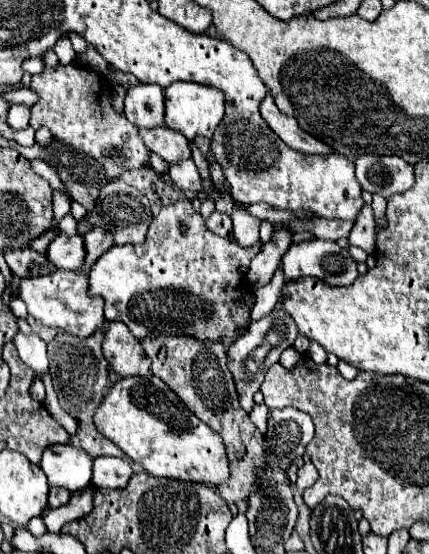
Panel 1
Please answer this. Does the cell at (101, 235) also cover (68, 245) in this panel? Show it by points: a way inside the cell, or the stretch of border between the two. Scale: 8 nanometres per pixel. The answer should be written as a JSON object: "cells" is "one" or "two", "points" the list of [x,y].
{"cells":"two","points":[[80,271],[86,256],[86,250],[82,239],[82,235]]}

